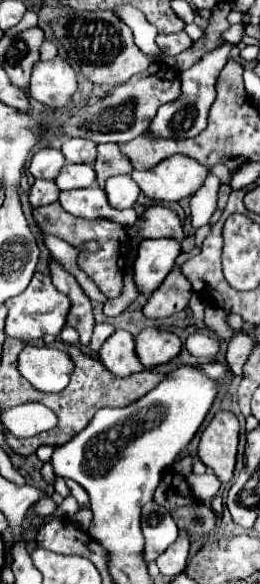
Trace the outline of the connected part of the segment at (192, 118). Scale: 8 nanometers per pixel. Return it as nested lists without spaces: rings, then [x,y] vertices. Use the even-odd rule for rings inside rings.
[[[223,42],[219,48],[207,52],[201,60],[197,60],[189,70],[181,72],[181,96],[179,96],[179,100],[173,100],[171,104],[163,104],[163,108],[159,108],[155,120],[151,122],[151,128],[149,128],[155,136],[193,138],[201,130],[205,130],[209,108],[215,102],[215,82],[217,82],[219,72],[223,70],[225,62],[229,60],[231,48],[233,48],[233,44]]]

